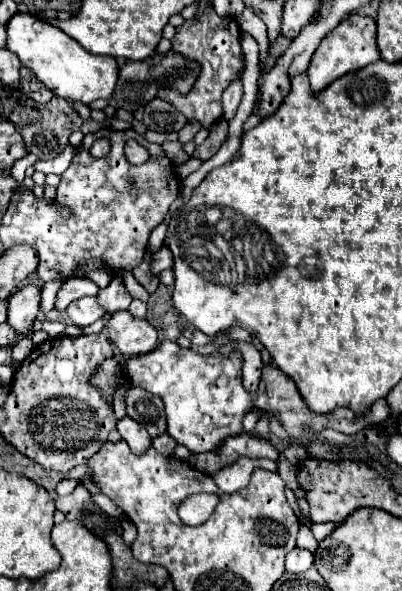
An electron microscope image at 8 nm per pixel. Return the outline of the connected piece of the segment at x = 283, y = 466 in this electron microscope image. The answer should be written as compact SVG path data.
M280 458L280 462L278 462L278 474L282 476L284 484L286 484L290 490L300 488L300 484L298 484L298 480L296 480L296 466L290 464L286 458Z

